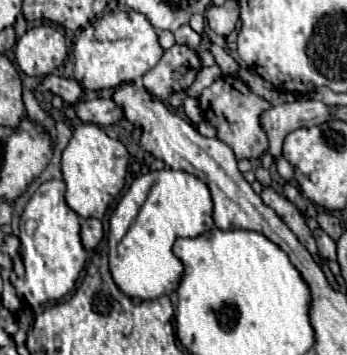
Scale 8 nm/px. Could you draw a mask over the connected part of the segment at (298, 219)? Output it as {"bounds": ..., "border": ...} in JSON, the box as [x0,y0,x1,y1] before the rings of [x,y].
{"bounds":[261,186,323,264],"border":[[[271,186],[263,188],[261,198],[263,198],[263,202],[265,202],[267,206],[271,206],[271,208],[277,212],[277,216],[291,228],[291,232],[299,238],[299,242],[305,244],[305,248],[307,248],[307,250],[313,254],[313,258],[321,264],[323,260],[321,260],[321,256],[317,254],[317,246],[315,246],[313,232],[307,228],[303,214],[301,214],[301,212],[299,212],[299,210],[285,198],[285,196],[277,194]]]}

